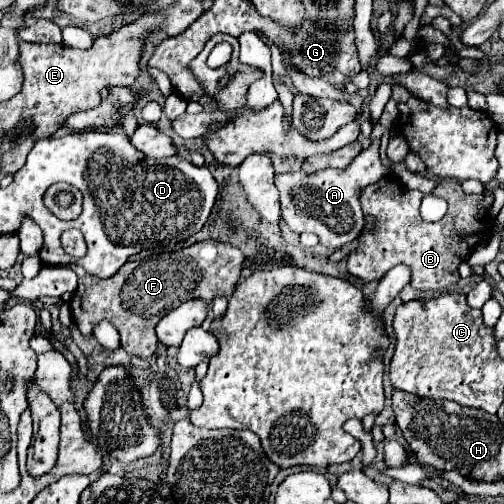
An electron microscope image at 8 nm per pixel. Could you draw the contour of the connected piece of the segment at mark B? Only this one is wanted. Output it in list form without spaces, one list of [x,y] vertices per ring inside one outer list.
[[[396,176],[384,177],[376,184],[360,190],[362,212],[374,218],[374,228],[364,230],[358,238],[358,248],[348,254],[348,272],[364,282],[380,280],[392,266],[410,266],[410,284],[416,290],[440,290],[460,280],[458,266],[468,254],[490,236],[490,206],[482,206],[484,194],[464,194],[460,184],[441,180],[433,190],[448,202],[446,220],[424,222],[420,216],[422,192],[406,190]]]

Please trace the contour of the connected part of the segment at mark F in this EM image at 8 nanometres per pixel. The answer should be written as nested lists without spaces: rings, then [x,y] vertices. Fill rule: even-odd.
[[[204,240],[176,252],[158,254],[144,260],[128,260],[114,276],[106,280],[90,276],[78,264],[68,264],[68,268],[78,274],[78,288],[70,298],[72,320],[86,336],[92,334],[100,320],[110,320],[118,328],[120,340],[124,340],[124,350],[128,354],[150,358],[158,346],[154,328],[162,316],[186,302],[188,292],[190,298],[204,298],[206,302],[212,302],[216,296],[228,298],[240,280],[244,262],[246,256],[238,248],[226,242]]]

